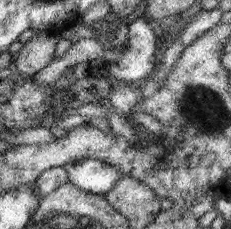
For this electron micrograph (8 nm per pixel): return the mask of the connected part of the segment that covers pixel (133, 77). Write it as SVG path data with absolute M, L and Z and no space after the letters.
M144 17L137 18L128 24L127 29L129 30L127 43L120 47L120 49L127 48L127 50L115 61L107 62L109 62L109 78L113 82L134 85L139 80L146 81L147 75L155 69L155 49L157 49L155 45L159 42L159 37L155 35L149 21Z

